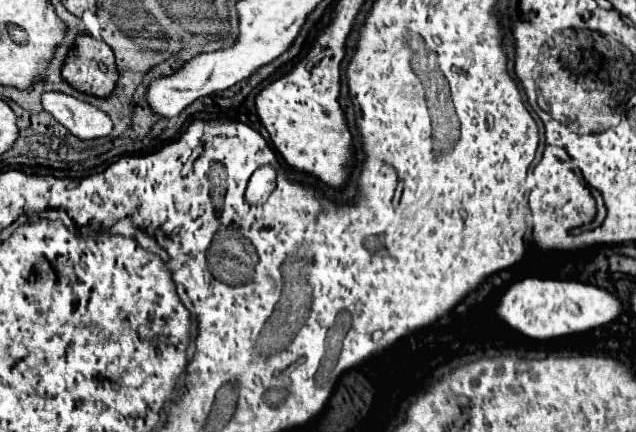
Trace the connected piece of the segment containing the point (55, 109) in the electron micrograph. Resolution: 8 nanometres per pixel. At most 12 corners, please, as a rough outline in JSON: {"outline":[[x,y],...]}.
{"outline":[[61,92],[43,108],[79,140],[113,130],[105,112]]}

